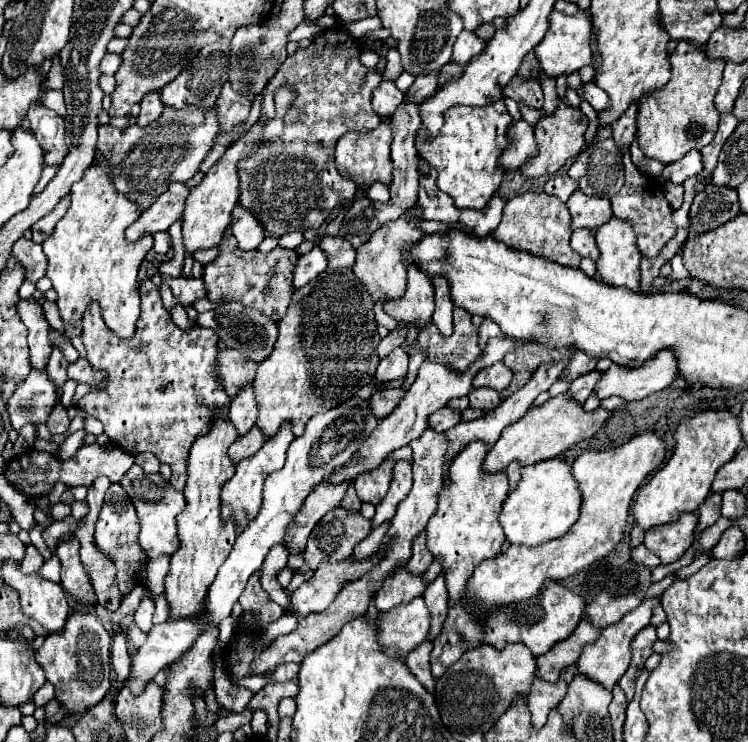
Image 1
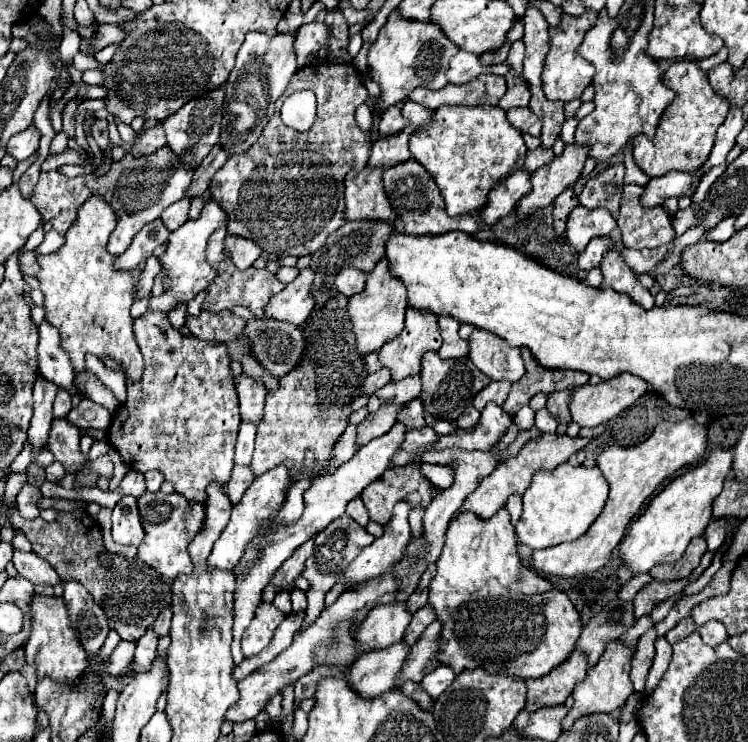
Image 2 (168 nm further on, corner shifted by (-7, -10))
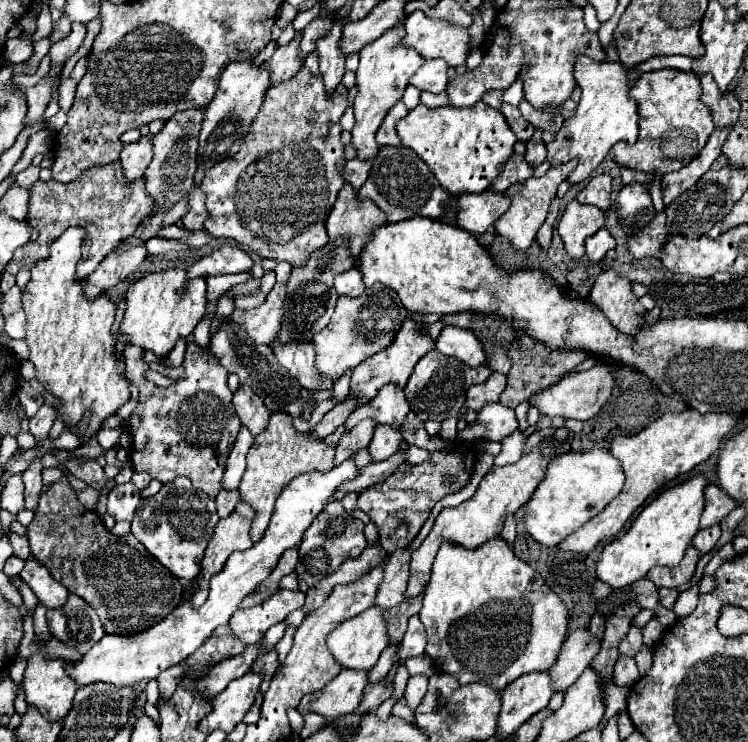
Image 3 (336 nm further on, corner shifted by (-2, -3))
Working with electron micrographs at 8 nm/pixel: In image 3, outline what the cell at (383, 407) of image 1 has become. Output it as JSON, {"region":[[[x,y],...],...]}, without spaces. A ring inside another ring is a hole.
{"region":[[[365,419],[361,423],[357,423],[353,429],[345,431],[343,437],[337,443],[337,453],[335,453],[335,465],[339,465],[341,461],[345,461],[345,457],[367,449],[373,437],[373,429],[377,427],[377,421],[373,419]]]}

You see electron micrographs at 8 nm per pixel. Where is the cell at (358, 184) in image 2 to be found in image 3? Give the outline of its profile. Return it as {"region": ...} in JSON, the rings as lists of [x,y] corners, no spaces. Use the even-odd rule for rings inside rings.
{"region":[[[345,183],[325,227],[331,241],[335,237],[349,237],[349,249],[353,249],[353,257],[359,257],[363,245],[373,237],[373,231],[385,223],[385,213],[373,201],[359,199],[357,191]]]}

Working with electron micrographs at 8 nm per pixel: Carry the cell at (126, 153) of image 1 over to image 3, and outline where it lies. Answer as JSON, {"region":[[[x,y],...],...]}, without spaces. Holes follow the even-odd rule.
{"region":[[[119,161],[109,165],[97,165],[83,173],[73,183],[57,183],[55,179],[49,181],[37,181],[29,189],[29,215],[27,223],[37,227],[39,237],[37,241],[29,241],[23,247],[15,251],[15,257],[11,263],[7,263],[9,273],[17,273],[19,265],[17,261],[23,261],[25,267],[29,267],[33,261],[47,257],[51,241],[55,241],[67,227],[81,225],[87,229],[85,237],[85,253],[81,259],[81,265],[77,267],[77,277],[91,275],[97,265],[107,257],[111,249],[115,249],[123,239],[131,237],[137,225],[151,213],[153,209],[153,197],[145,193],[145,179],[137,179],[129,183],[123,175],[123,167]]]}

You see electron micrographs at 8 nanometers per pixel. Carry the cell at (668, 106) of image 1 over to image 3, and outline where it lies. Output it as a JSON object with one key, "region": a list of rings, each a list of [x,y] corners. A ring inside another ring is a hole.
{"region":[[[679,69],[649,71],[633,83],[631,93],[641,109],[641,129],[639,139],[633,145],[617,143],[613,147],[615,161],[619,161],[619,165],[643,173],[671,173],[679,171],[701,153],[711,131],[715,129],[715,123],[709,107],[701,103],[697,73]]]}

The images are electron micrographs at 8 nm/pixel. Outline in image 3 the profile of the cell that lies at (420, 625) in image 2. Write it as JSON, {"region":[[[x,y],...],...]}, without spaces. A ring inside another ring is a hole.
{"region":[[[399,643],[389,645],[387,649],[383,649],[383,653],[381,653],[381,657],[379,657],[379,661],[377,661],[377,665],[369,671],[369,683],[371,683],[371,681],[377,681],[377,679],[381,679],[381,677],[385,677],[385,675],[391,671],[391,667],[393,667],[393,663],[395,663],[395,659],[397,659],[399,649],[401,649]]]}

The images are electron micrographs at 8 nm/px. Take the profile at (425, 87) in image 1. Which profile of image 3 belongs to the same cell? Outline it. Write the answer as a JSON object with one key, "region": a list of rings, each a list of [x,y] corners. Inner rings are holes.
{"region":[[[351,159],[347,161],[345,165],[345,181],[349,181],[353,185],[353,189],[361,189],[361,185],[367,181],[369,177],[369,171],[371,171],[371,165],[373,165],[373,159]]]}

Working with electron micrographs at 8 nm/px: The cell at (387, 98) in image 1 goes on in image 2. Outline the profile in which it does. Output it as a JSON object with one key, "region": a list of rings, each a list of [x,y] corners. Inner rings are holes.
{"region":[[[392,106],[380,118],[380,136],[396,136],[402,128],[406,128],[406,124],[408,120],[402,116],[400,106]]]}

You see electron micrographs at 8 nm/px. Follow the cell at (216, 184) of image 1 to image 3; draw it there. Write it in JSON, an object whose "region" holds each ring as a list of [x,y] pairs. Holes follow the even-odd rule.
{"region":[[[185,267],[145,273],[145,277],[137,279],[127,291],[127,309],[121,331],[131,337],[133,345],[153,351],[155,355],[167,355],[175,341],[187,337],[195,329],[199,317],[203,317],[207,305],[205,289],[205,277],[189,279]],[[177,289],[183,289],[183,293],[177,293]]]}

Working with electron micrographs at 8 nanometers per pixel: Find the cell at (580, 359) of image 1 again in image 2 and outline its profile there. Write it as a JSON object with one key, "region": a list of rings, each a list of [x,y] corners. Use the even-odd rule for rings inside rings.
{"region":[[[562,390],[562,392],[554,392],[548,396],[548,402],[546,402],[546,410],[556,418],[560,420],[562,424],[570,424],[570,414],[566,410],[568,406],[568,400],[572,396],[572,390]]]}

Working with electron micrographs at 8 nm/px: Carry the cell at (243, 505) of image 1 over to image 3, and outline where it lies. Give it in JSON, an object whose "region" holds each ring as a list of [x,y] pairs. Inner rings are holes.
{"region":[[[239,501],[233,513],[217,523],[217,529],[205,549],[203,555],[203,579],[201,585],[197,585],[197,593],[191,597],[191,605],[203,605],[205,603],[205,593],[209,591],[209,579],[221,571],[221,565],[225,565],[225,557],[233,551],[249,549],[253,545],[251,541],[251,521],[255,517],[255,509]]]}

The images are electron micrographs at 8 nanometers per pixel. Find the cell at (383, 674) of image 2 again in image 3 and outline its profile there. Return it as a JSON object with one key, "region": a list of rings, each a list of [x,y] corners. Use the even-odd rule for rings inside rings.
{"region":[[[343,669],[323,689],[305,695],[297,711],[301,715],[307,711],[315,711],[325,719],[335,719],[339,715],[355,713],[357,707],[361,705],[367,683],[369,683],[369,671]]]}

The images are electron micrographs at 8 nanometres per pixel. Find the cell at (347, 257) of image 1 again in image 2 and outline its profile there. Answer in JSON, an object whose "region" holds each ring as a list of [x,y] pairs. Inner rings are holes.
{"region":[[[344,268],[344,270],[338,274],[338,278],[336,278],[336,286],[338,286],[338,290],[340,290],[346,298],[362,292],[364,282],[366,282],[366,276],[364,276],[360,270],[354,270],[354,268]]]}

